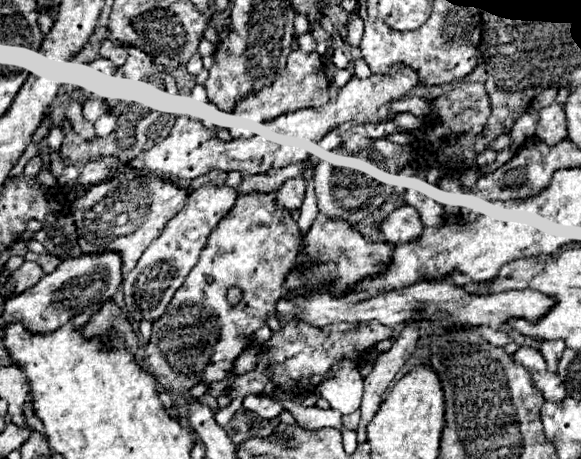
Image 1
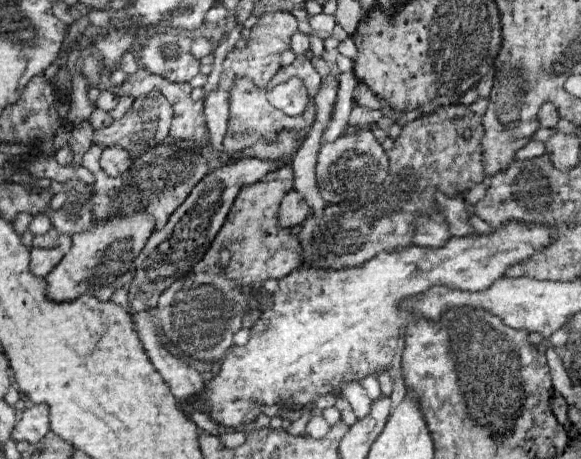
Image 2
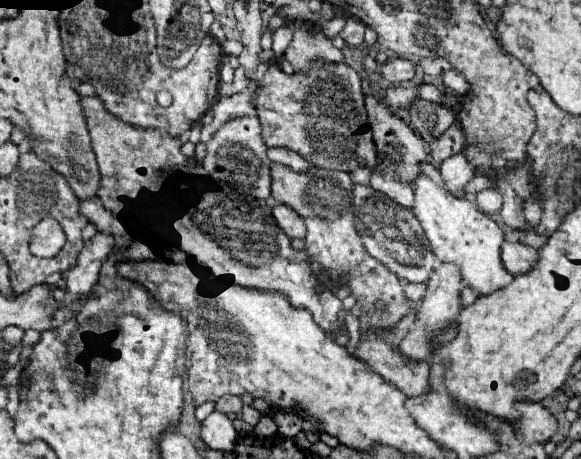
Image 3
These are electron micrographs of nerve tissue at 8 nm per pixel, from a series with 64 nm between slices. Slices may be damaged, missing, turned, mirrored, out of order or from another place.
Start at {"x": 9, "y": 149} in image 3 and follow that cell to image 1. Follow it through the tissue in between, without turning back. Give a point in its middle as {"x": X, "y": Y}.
{"x": 553, "y": 128}

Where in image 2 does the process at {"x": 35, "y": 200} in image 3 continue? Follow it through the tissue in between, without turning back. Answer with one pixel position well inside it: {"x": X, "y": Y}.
{"x": 531, "y": 191}

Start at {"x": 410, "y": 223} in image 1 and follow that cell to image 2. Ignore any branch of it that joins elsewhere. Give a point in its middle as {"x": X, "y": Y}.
{"x": 431, "y": 232}

